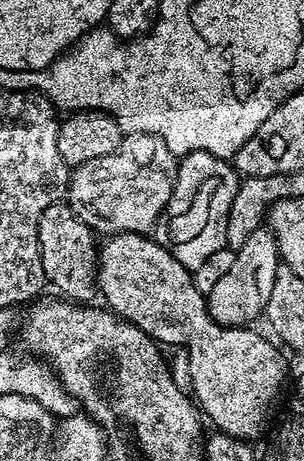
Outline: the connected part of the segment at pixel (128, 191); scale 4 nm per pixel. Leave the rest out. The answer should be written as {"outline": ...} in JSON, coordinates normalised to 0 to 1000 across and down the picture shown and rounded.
{"outline":[[[431,286],[405,293],[395,317],[342,343],[303,343],[230,375],[224,440],[286,497],[378,508],[490,505],[566,430],[586,347],[523,295]]]}

